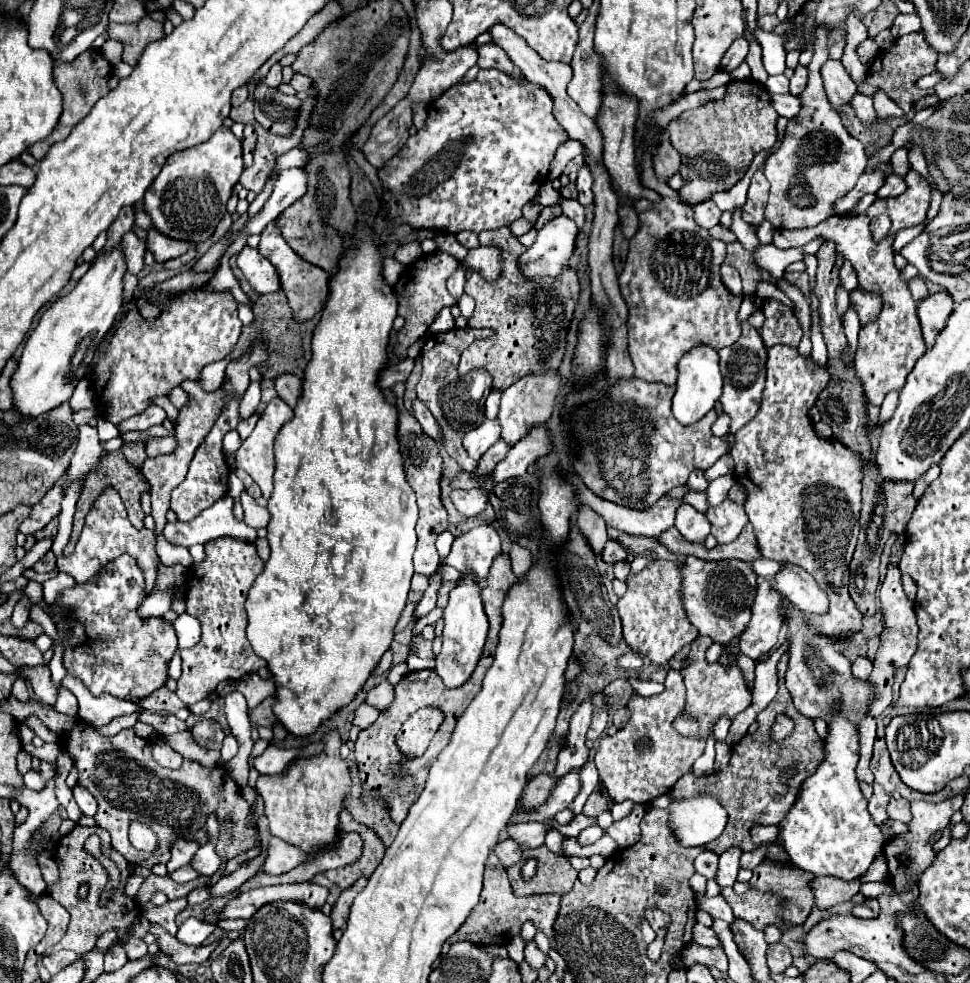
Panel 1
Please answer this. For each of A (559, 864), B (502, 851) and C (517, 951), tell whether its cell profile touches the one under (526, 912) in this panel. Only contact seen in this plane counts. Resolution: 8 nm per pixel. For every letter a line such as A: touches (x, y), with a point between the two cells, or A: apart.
A: touches (526, 895)
B: touches (499, 860)
C: touches (511, 937)

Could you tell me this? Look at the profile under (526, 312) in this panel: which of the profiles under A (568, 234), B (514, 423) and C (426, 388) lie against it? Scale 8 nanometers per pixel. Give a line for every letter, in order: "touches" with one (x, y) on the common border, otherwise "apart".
A: touches (530, 279)
B: touches (529, 374)
C: touches (467, 347)

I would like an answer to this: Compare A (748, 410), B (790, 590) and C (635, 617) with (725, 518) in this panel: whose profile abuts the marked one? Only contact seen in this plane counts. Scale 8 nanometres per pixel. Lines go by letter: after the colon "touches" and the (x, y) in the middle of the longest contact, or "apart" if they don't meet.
A: apart
B: apart
C: apart

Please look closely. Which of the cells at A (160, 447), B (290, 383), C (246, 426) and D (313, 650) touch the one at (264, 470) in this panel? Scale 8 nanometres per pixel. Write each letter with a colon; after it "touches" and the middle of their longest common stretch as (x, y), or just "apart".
A: apart
B: touches (285, 402)
C: touches (253, 429)
D: touches (274, 453)

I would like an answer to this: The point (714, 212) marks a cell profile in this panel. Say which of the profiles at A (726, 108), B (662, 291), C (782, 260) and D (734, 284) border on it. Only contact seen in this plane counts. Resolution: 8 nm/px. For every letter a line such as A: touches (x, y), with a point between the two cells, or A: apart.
A: touches (701, 202)
B: touches (695, 220)
C: apart
D: apart

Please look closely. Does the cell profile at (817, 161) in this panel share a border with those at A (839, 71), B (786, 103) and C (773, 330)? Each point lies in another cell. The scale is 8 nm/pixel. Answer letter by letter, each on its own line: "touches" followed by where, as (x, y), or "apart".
A: touches (824, 88)
B: touches (799, 109)
C: apart

